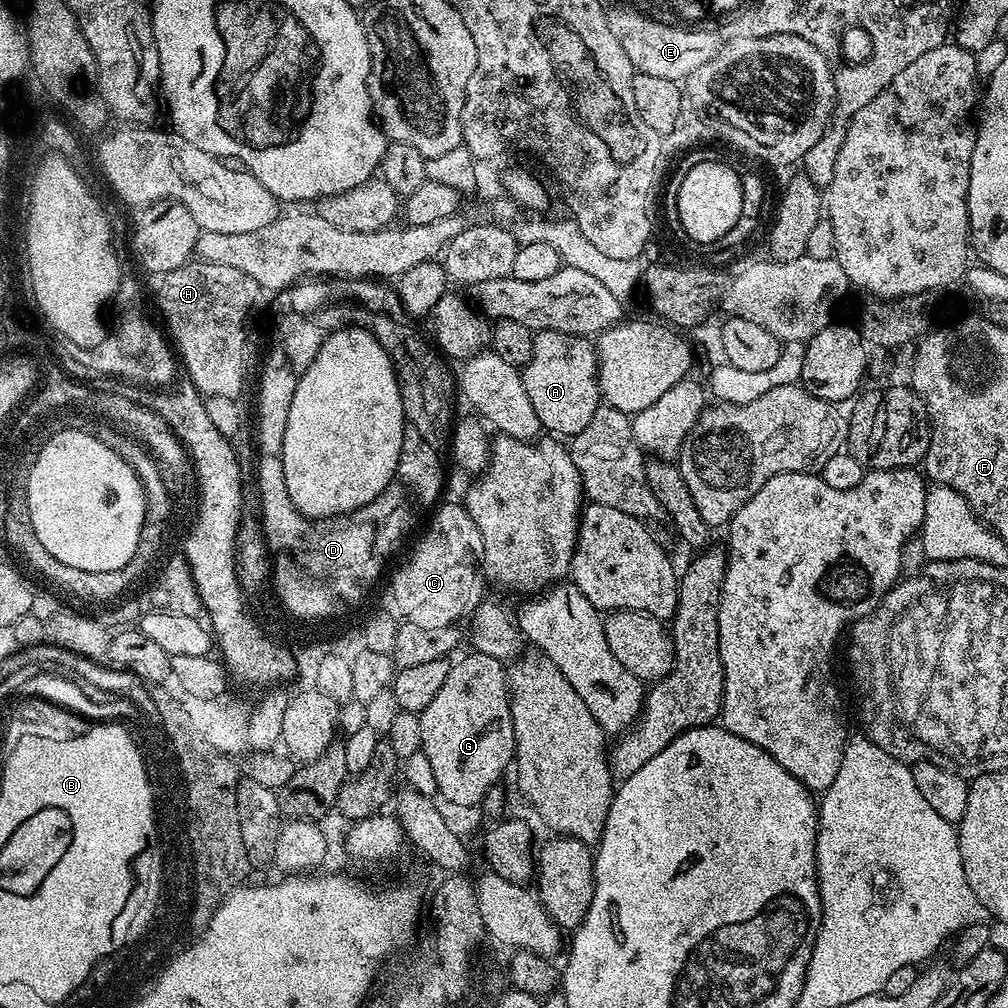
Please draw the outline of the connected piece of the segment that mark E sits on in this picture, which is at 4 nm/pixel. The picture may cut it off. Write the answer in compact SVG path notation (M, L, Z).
M628 6L617 12L609 11L608 25L610 34L614 34L614 38L622 42L623 49L633 57L633 67L637 71L670 78L674 82L685 81L699 67L712 61L722 43L718 32L706 34L700 26L690 28L687 33L672 31L662 27L662 20L654 20Z

